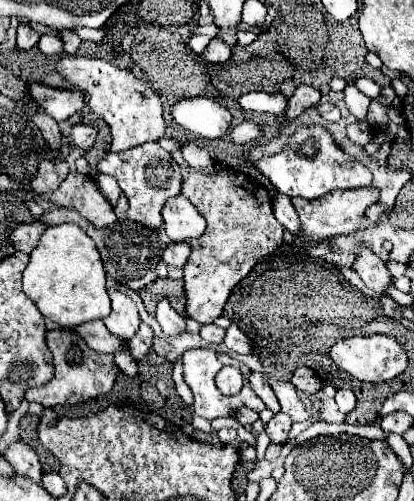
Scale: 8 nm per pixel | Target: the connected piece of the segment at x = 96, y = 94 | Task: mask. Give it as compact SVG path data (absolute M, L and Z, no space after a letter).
M63 55L57 61L57 71L65 77L73 89L81 93L89 93L89 106L108 125L111 131L111 152L127 151L145 141L157 141L165 135L165 121L161 115L161 99L159 95L139 81L131 71L119 69L103 59L87 59L87 57L69 57Z

